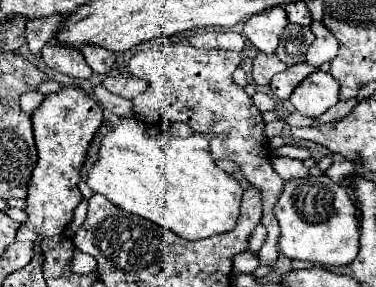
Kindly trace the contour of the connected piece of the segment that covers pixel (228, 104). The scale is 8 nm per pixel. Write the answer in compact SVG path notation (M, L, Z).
M186 38L172 44L156 44L148 50L136 52L130 62L130 74L144 78L148 88L138 94L134 102L136 118L142 122L160 122L170 126L176 120L186 122L194 132L200 132L210 142L210 154L214 160L230 160L240 166L240 172L252 186L264 190L262 226L268 230L268 238L258 252L262 264L274 264L278 258L280 228L274 216L276 198L284 190L284 180L270 166L268 138L264 136L264 120L252 98L232 80L232 72L240 66L240 52L234 50L196 50Z

